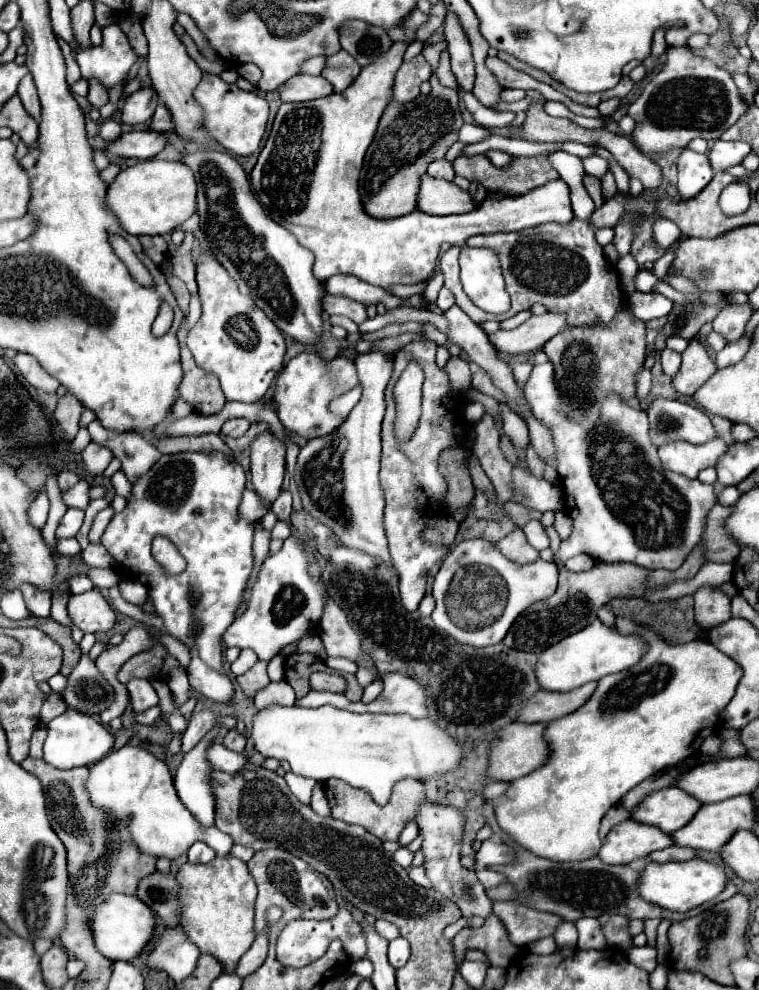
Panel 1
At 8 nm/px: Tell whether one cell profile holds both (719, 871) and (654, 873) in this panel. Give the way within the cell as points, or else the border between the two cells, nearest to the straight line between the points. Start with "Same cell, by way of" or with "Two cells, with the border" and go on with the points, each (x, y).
Same cell, by way of (692, 881)

